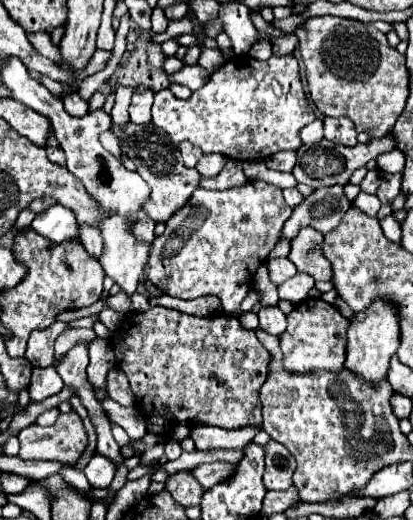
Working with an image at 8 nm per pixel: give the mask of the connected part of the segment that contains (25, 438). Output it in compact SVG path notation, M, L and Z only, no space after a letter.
M60 415L52 427L28 425L18 433L22 459L42 459L58 461L62 465L74 465L88 445L88 433L84 429L82 417Z

